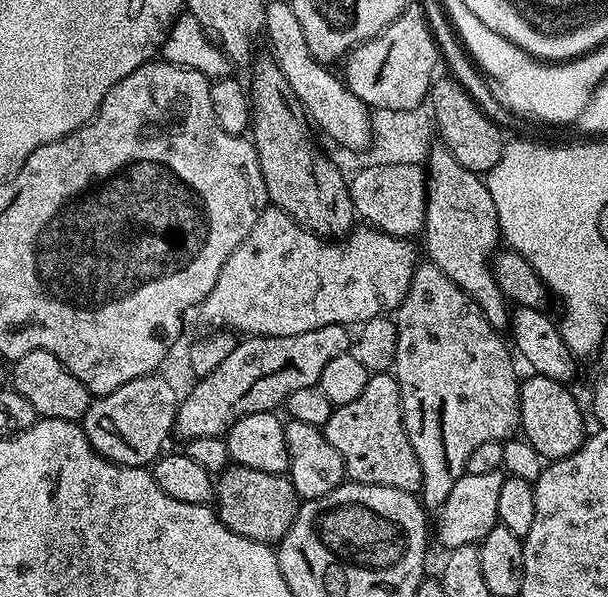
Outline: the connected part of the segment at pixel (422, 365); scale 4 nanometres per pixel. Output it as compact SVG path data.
M423 261L416 266L409 285L409 293L405 293L405 297L399 308L394 312L393 318L397 329L397 353L393 364L393 374L401 393L403 424L405 425L405 433L409 437L409 445L413 445L413 453L417 453L417 461L421 465L421 473L423 474L421 502L428 512L435 513L438 512L439 507L445 505L445 499L449 497L449 489L453 489L455 482L466 472L469 453L473 453L473 449L477 449L477 445L481 445L485 441L510 440L520 430L519 384L521 379L520 376L515 376L515 363L511 360L513 351L508 340L506 338L503 340L499 336L502 334L496 327L489 325L485 313L481 313L478 305L452 279L447 277L445 273L441 273L441 269L437 269L437 265L433 262Z

